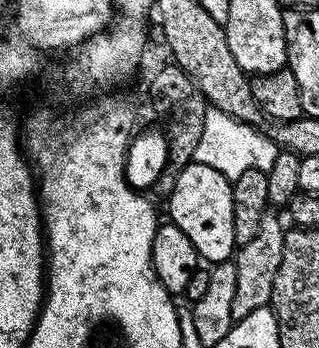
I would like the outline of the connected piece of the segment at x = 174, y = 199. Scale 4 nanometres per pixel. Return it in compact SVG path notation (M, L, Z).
M193 160L186 168L180 170L178 184L174 184L171 194L167 195L168 214L171 225L182 228L186 236L190 236L190 244L200 253L205 263L215 264L229 261L237 249L234 240L234 204L232 203L232 183L222 172L210 168L210 164L202 164Z

